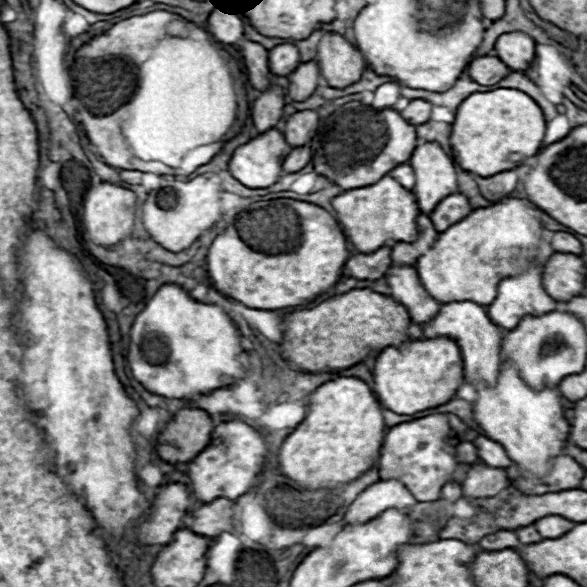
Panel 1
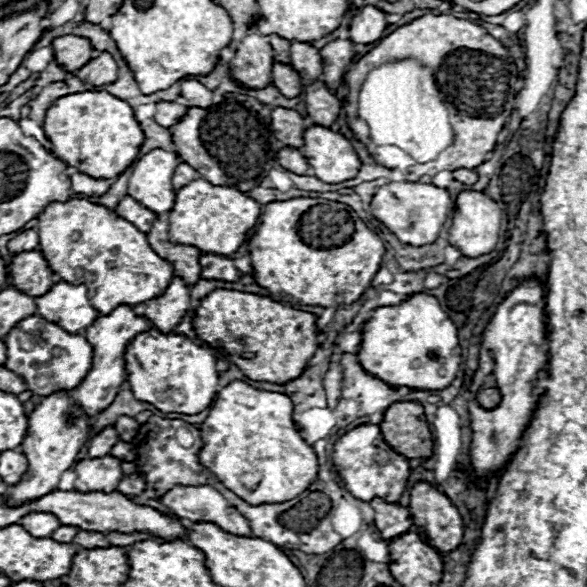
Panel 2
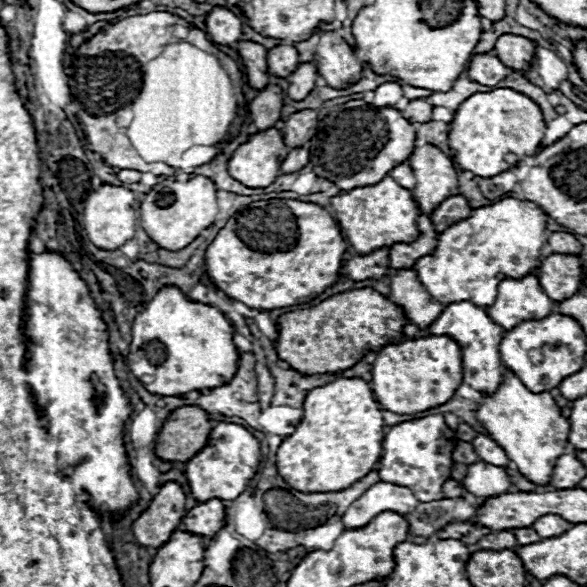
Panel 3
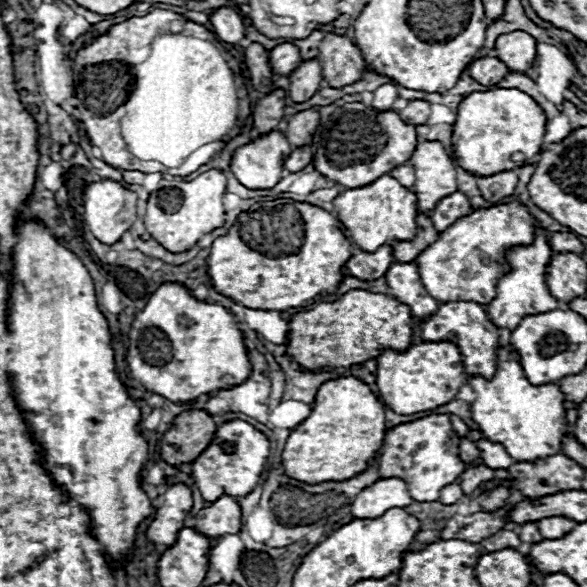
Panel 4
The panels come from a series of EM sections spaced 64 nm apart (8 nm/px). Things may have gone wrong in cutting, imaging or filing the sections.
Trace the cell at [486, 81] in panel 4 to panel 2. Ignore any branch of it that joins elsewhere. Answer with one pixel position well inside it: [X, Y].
[102, 71]

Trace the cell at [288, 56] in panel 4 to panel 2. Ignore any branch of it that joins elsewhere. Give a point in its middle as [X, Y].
[304, 60]

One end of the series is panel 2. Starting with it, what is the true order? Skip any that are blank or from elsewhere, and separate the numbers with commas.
2, 3, 1, 4

